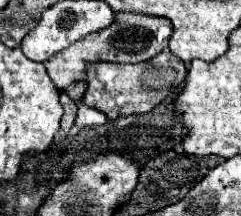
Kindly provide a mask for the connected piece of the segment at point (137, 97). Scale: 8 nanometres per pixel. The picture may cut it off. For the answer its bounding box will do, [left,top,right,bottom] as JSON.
[84,50,188,120]

